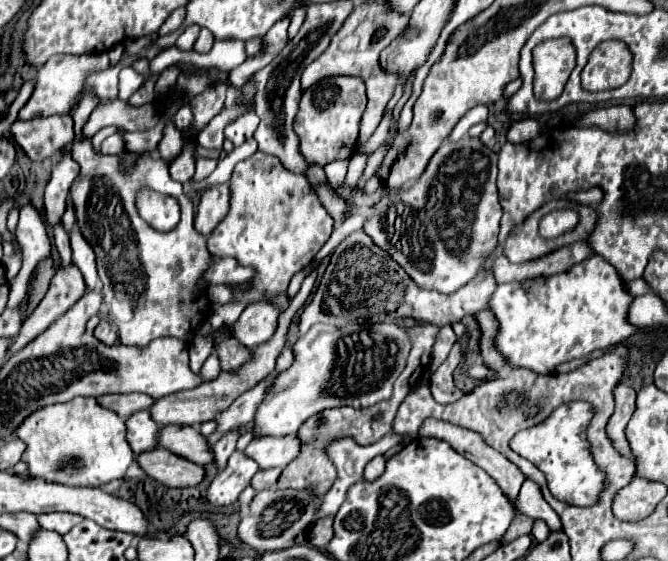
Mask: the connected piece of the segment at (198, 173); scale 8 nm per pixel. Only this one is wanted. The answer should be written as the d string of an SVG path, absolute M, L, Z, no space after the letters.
M197 155L197 159L195 159L195 177L193 179L197 179L197 181L207 179L213 173L215 167L217 167L217 159L205 159L205 157Z

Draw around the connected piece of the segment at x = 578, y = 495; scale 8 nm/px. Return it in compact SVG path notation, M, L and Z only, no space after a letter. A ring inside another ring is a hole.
M583 401L565 403L565 405L557 407L541 423L519 431L511 439L511 449L515 453L519 453L521 457L529 459L535 467L539 467L545 473L549 491L553 493L553 497L559 501L565 501L565 503L579 505L579 507L593 505L597 501L599 491L605 485L605 475L597 469L597 465L591 457L591 451L589 451L587 437L585 437L585 429L587 429L591 417L593 417L593 409L589 403L583 403ZM575 439L581 441L577 449L575 449Z

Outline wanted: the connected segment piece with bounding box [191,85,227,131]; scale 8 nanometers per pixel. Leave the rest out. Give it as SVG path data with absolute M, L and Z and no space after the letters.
M215 85L209 87L205 93L201 93L197 99L193 99L191 109L193 109L193 125L197 127L197 131L201 131L225 105L225 95L227 95L227 87L225 85Z

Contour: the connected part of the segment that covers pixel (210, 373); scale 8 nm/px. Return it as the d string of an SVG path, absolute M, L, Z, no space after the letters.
M213 351L213 353L207 357L207 361L203 363L203 367L201 367L201 377L203 377L205 381L209 381L209 379L215 379L219 373L221 373L219 357L217 357L217 353Z

